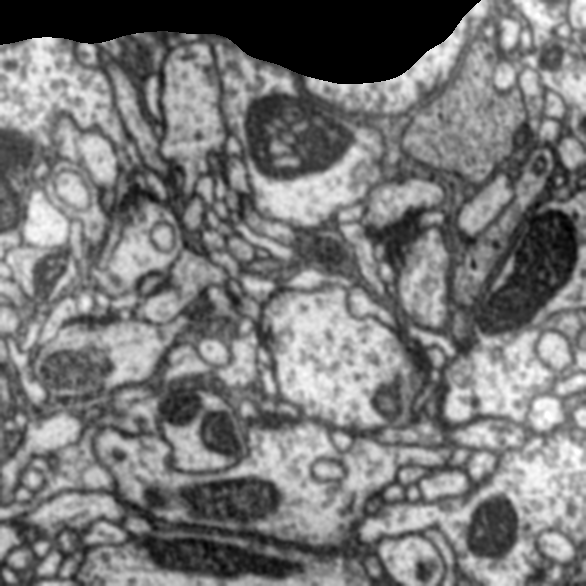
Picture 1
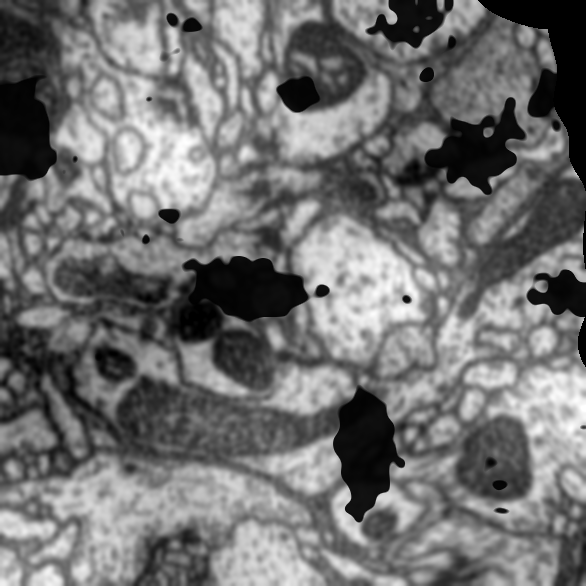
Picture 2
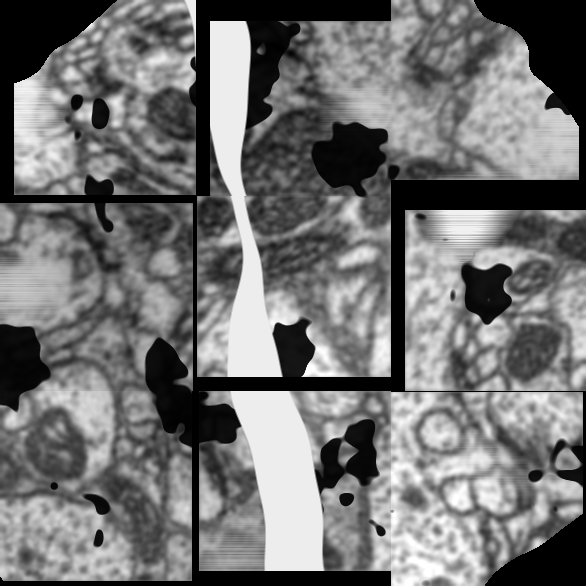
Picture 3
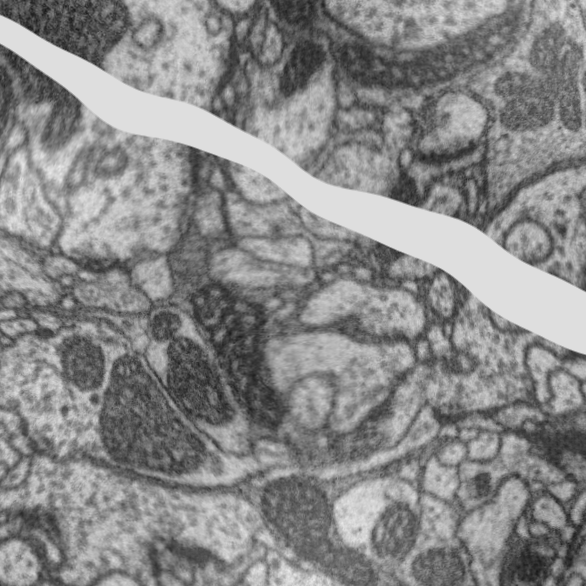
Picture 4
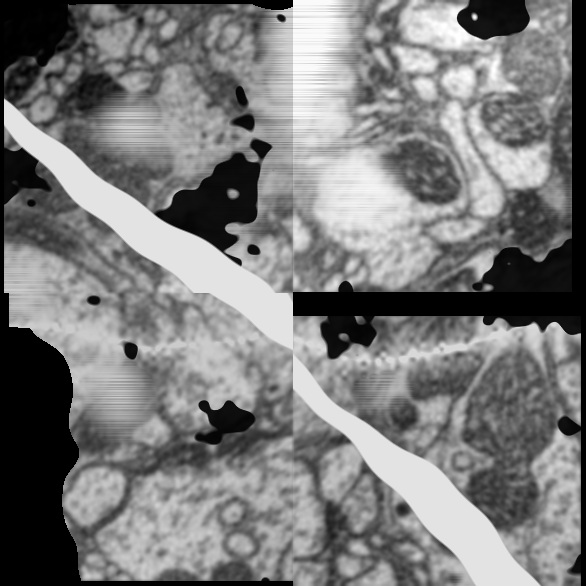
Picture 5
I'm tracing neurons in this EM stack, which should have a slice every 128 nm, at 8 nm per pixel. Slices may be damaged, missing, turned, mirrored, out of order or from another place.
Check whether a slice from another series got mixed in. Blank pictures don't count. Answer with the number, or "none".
none

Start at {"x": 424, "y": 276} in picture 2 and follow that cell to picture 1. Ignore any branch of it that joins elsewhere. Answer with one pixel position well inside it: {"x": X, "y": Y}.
{"x": 361, "y": 304}

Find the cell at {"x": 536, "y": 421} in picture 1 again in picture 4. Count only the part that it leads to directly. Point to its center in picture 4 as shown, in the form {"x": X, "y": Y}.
{"x": 567, "y": 401}

